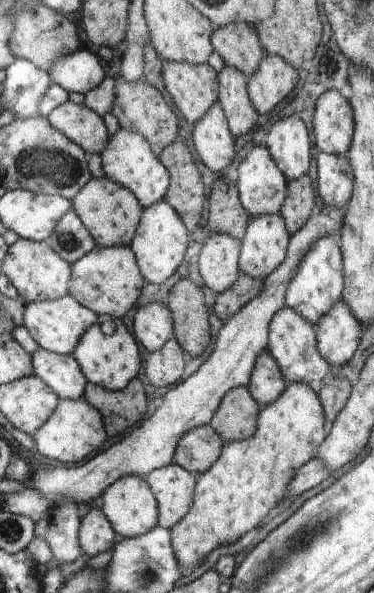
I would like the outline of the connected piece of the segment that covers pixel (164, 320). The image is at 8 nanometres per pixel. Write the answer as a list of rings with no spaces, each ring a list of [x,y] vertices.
[[[151,302],[140,306],[133,316],[136,340],[141,341],[149,352],[161,350],[167,340],[174,338],[174,320],[168,305]]]

